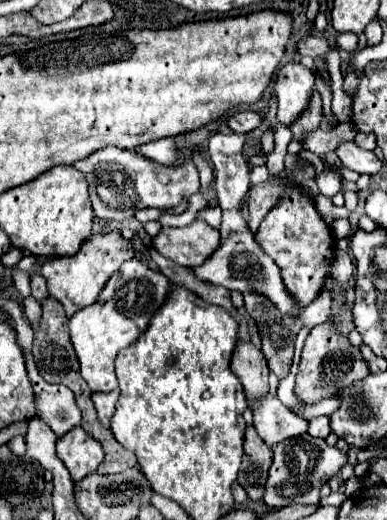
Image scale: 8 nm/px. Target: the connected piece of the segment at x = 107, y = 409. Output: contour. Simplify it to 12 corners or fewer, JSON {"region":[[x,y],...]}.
{"region":[[120,389],[92,393],[92,401],[102,425],[110,425]]}

